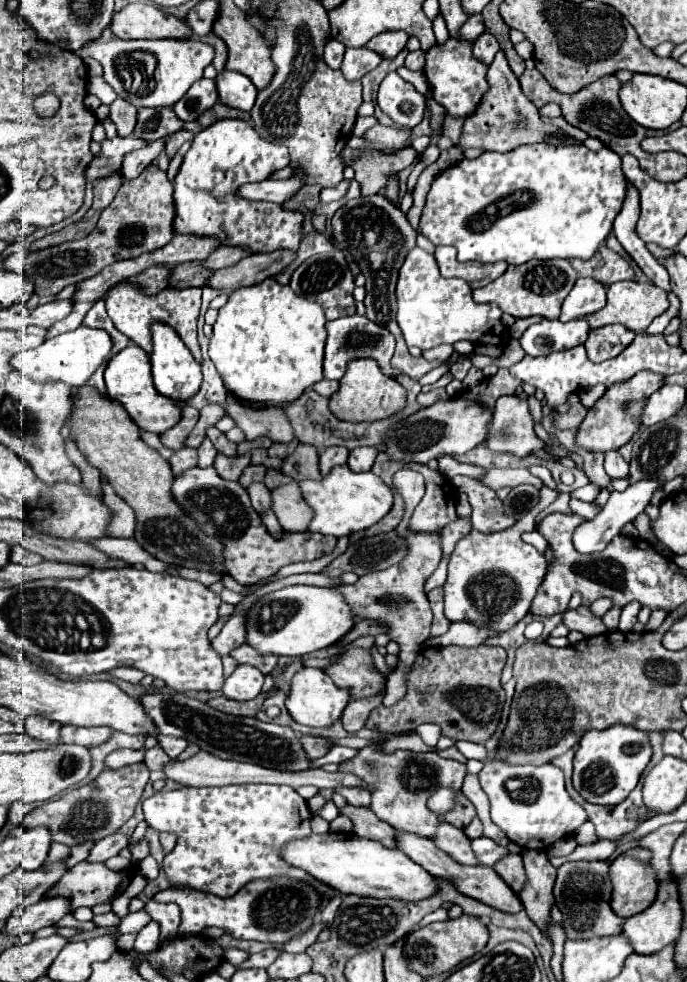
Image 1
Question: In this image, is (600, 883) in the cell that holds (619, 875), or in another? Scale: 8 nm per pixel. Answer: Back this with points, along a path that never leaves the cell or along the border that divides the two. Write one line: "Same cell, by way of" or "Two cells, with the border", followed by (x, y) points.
Two cells, with the border (609, 863), (609, 876), (612, 884), (610, 907), (618, 917), (623, 917), (625, 920)

